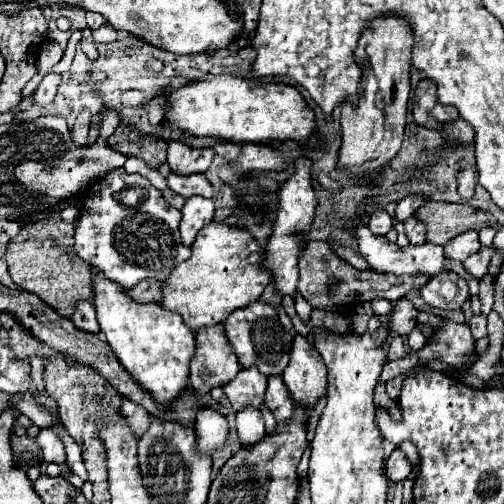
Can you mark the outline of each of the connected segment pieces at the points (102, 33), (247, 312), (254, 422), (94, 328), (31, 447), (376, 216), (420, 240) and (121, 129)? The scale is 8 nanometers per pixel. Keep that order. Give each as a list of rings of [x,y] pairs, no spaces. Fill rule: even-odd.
[[[110,24],[100,26],[100,28],[94,30],[92,34],[94,34],[94,42],[102,42],[102,44],[108,44],[108,42],[118,40],[118,30],[114,30]]]
[[[252,302],[246,308],[240,308],[236,312],[232,312],[226,322],[226,334],[228,340],[238,356],[238,362],[244,368],[250,368],[252,364],[258,364],[258,370],[264,376],[278,376],[284,372],[284,368],[290,362],[290,348],[294,342],[294,332],[286,332],[284,326],[278,320],[278,312],[276,308],[272,308],[266,302]]]
[[[244,408],[242,412],[236,414],[236,422],[238,422],[238,436],[244,446],[252,446],[266,436],[264,418],[258,408]]]
[[[80,302],[80,304],[76,306],[74,316],[72,316],[70,320],[72,320],[74,326],[80,328],[80,330],[94,332],[94,334],[100,332],[98,322],[96,322],[96,314],[94,314],[94,304],[92,304],[92,302]]]
[[[12,434],[12,450],[14,450],[16,464],[22,470],[28,470],[30,466],[40,466],[44,462],[42,460],[42,450],[36,444],[36,438]]]
[[[374,210],[368,220],[366,220],[368,228],[374,232],[374,234],[388,234],[388,230],[392,228],[392,216],[386,212],[386,210]]]
[[[408,218],[404,224],[404,232],[410,240],[410,244],[424,244],[426,242],[426,226],[418,218]]]
[[[120,122],[116,132],[108,138],[108,146],[124,156],[142,158],[150,168],[160,168],[166,162],[168,144],[158,136],[140,134],[128,122]]]

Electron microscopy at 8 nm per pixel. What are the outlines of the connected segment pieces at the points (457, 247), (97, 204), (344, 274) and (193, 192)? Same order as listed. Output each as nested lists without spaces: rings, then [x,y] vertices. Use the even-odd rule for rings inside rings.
[[[476,230],[464,232],[464,234],[456,236],[454,240],[450,240],[444,246],[444,254],[450,260],[456,260],[456,262],[464,262],[468,256],[476,254],[478,250],[480,250],[480,240],[478,240],[478,232]]]
[[[118,168],[88,188],[88,196],[84,200],[84,208],[78,218],[76,236],[74,236],[76,252],[84,262],[100,270],[108,280],[114,280],[130,290],[140,280],[150,280],[150,278],[166,280],[180,262],[190,258],[190,248],[186,248],[180,240],[178,224],[180,224],[180,210],[170,206],[164,200],[162,192],[154,188],[148,178],[140,174],[126,174],[124,168]]]
[[[314,240],[304,244],[304,258],[298,258],[300,266],[300,282],[298,282],[298,292],[304,296],[304,300],[312,308],[324,308],[324,310],[344,310],[352,308],[356,302],[370,302],[374,298],[388,298],[390,302],[396,302],[404,298],[410,290],[420,290],[432,276],[416,274],[416,276],[396,276],[396,274],[380,274],[374,270],[360,272],[356,268],[350,268],[344,260],[340,260],[330,246],[324,240]],[[334,276],[340,282],[336,286],[328,286],[328,278]]]
[[[170,172],[168,176],[168,186],[184,196],[184,198],[190,198],[190,196],[204,196],[204,198],[212,198],[214,196],[214,190],[210,186],[210,182],[206,180],[204,174],[192,174],[192,176],[180,176],[176,172]]]

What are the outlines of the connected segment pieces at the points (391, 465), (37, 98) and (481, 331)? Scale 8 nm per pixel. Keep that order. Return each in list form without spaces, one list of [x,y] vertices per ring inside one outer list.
[[[396,448],[392,454],[390,454],[390,458],[386,460],[386,476],[392,480],[392,482],[400,482],[400,480],[406,480],[408,478],[408,474],[410,474],[410,470],[412,470],[412,464],[410,464],[410,460],[406,458],[406,454],[400,450],[400,448]]]
[[[48,74],[48,76],[40,82],[40,86],[32,92],[34,104],[38,104],[38,106],[48,106],[48,104],[54,100],[54,96],[56,96],[56,90],[58,90],[60,80],[62,80],[62,78],[60,78],[58,74]]]
[[[484,314],[472,316],[472,320],[470,320],[470,330],[472,330],[472,334],[474,334],[476,340],[480,340],[482,336],[486,336],[486,316],[484,316]]]

